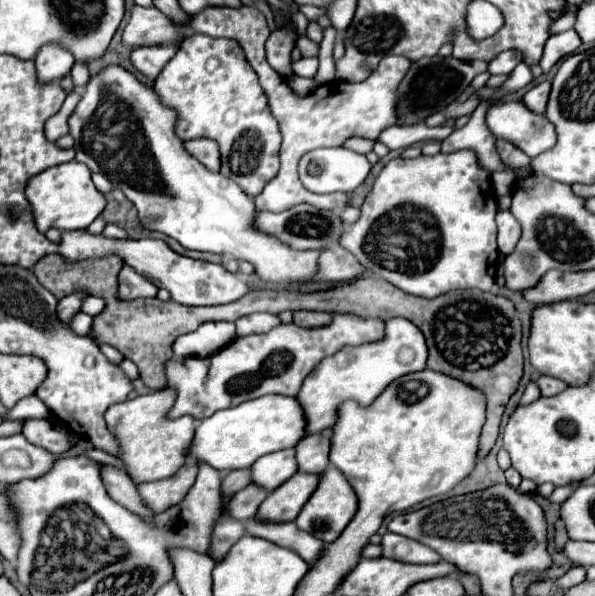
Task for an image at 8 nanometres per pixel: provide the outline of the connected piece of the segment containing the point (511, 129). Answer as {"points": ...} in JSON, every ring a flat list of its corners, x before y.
{"points":[[522,101,490,105,486,123,496,137,512,141,530,157,550,151,556,143,554,125,546,117,532,113]]}

